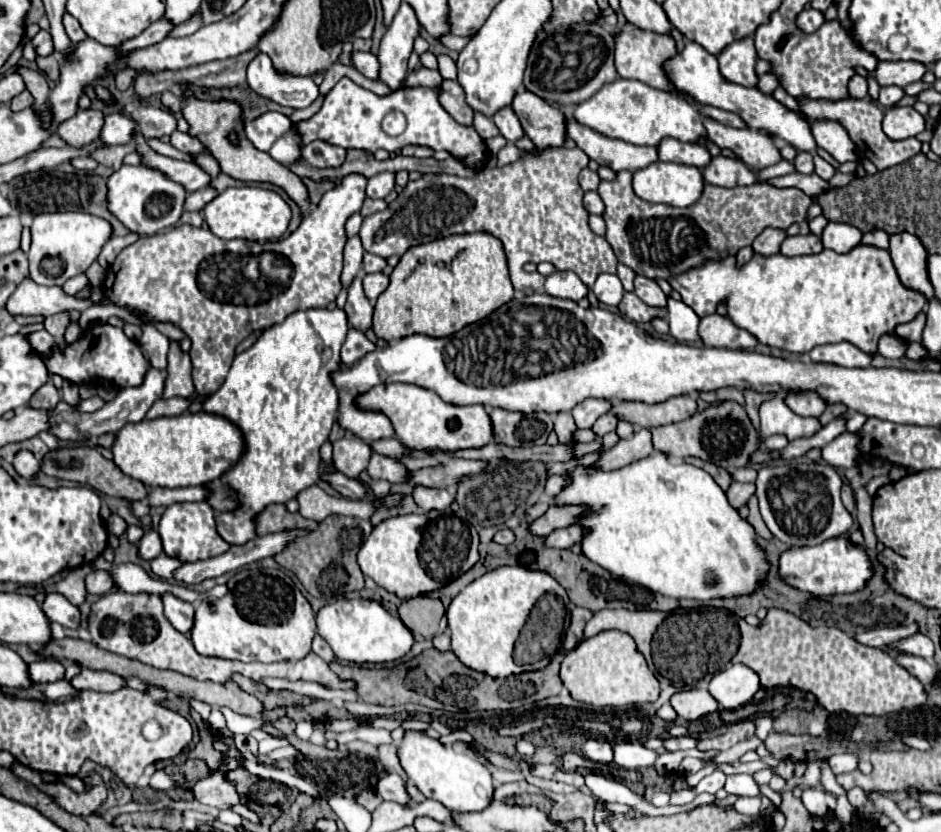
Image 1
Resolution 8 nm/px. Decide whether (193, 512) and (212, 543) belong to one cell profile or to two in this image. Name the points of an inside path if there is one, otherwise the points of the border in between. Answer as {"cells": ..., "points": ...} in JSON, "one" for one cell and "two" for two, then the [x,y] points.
{"cells":"one","points":[[201,528]]}

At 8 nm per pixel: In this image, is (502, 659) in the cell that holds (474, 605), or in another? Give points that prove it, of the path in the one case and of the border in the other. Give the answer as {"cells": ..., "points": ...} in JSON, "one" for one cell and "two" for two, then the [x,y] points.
{"cells":"one","points":[[483,631]]}

